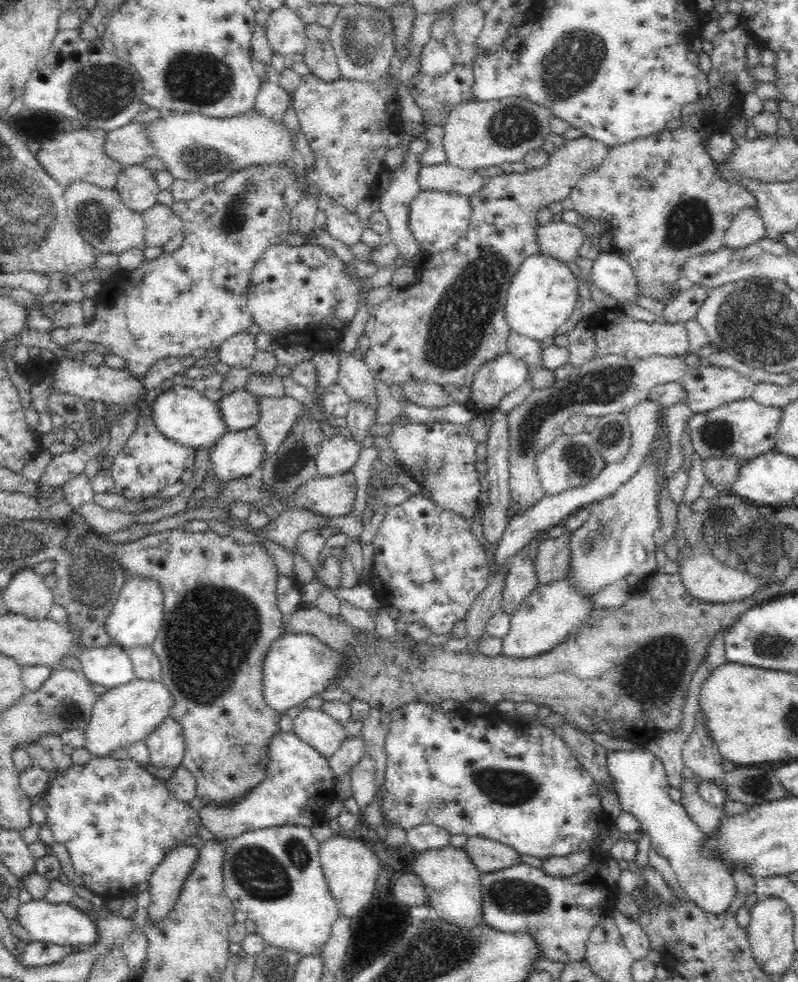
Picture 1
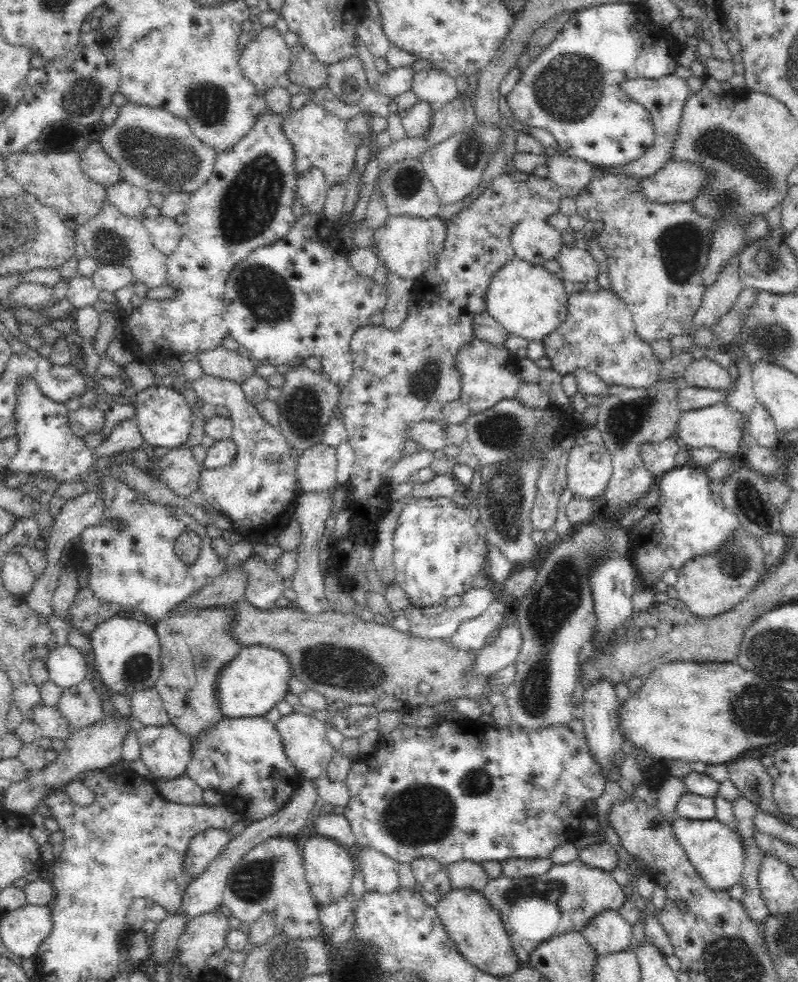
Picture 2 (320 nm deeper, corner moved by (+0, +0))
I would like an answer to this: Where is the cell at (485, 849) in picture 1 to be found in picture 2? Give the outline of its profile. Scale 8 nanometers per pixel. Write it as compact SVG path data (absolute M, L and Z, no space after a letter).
M460 861L446 866L446 871L452 889L470 889L483 892L485 884L489 881L480 863Z

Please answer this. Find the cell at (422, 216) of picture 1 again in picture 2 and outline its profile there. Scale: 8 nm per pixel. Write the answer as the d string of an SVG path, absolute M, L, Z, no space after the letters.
M391 216L372 234L372 245L378 262L402 280L416 282L422 273L437 261L442 252L446 238L447 222L436 217L422 219L420 217Z

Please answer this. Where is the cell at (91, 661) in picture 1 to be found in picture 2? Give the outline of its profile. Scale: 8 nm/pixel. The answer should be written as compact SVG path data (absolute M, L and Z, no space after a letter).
M70 645L57 646L44 658L48 680L62 690L76 686L89 677L86 654Z

